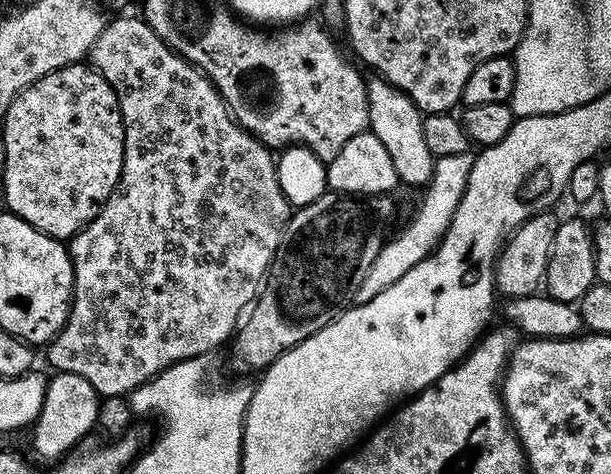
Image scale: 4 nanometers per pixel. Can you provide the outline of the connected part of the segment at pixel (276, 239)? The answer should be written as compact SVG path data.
M142 16L115 17L112 21L110 18L104 24L101 35L97 35L93 43L89 54L89 65L114 87L119 100L119 109L123 112L125 131L123 174L119 177L117 187L104 203L102 211L80 233L70 238L69 252L75 276L71 310L65 327L49 342L45 352L52 370L81 375L86 382L96 388L100 398L121 397L150 381L162 369L168 369L179 361L188 361L191 357L206 358L206 353L213 352L218 345L226 346L232 340L245 310L254 302L264 284L263 276L266 275L271 260L279 253L279 245L283 242L283 228L287 226L287 218L291 216L293 209L288 205L287 197L281 191L279 170L272 150L262 145L256 137L252 137L247 130L236 123L209 78L181 55L174 53L147 26Z

